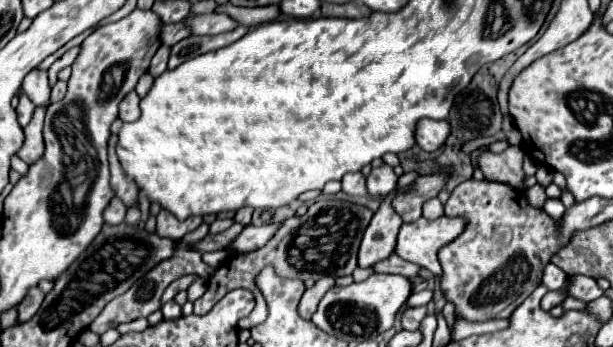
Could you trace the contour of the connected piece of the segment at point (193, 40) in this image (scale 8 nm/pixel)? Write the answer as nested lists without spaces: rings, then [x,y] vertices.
[[[238,25],[236,29],[232,31],[226,31],[226,33],[220,33],[220,35],[190,35],[182,41],[178,41],[176,45],[172,45],[172,51],[170,51],[170,61],[168,61],[168,69],[174,69],[178,67],[180,63],[188,61],[188,59],[194,59],[198,55],[204,55],[208,51],[216,51],[216,49],[222,49],[234,41],[238,41],[240,37],[244,37],[250,29],[244,27],[244,25]]]

